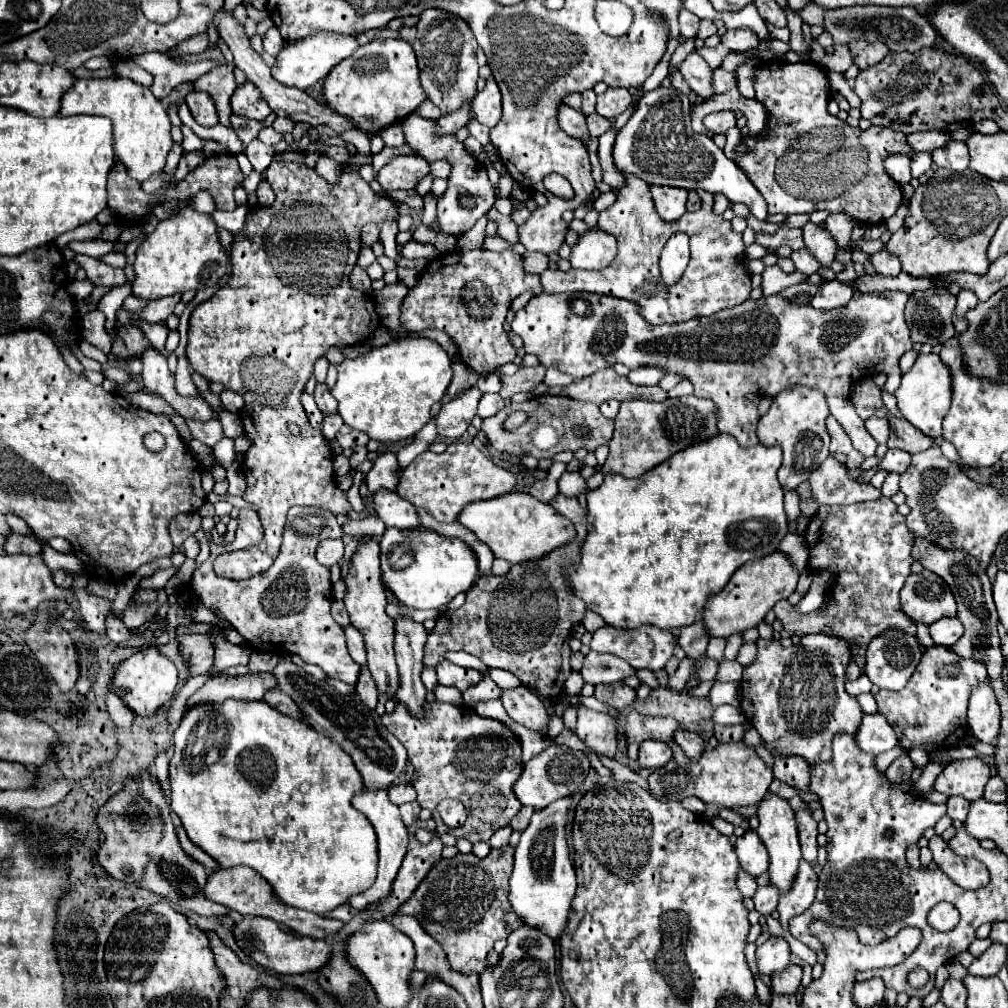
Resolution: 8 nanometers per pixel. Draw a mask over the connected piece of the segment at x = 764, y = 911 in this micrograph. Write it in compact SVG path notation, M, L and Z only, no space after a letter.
M771 884L761 886L761 888L757 888L757 894L755 894L755 898L753 898L755 910L757 910L761 916L767 918L767 916L771 916L771 914L775 912L777 900L779 900L779 892L777 892L775 886L771 886Z

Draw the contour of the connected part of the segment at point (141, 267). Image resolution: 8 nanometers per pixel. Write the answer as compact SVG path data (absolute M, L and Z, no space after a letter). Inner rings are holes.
M181 206L181 214L175 218L165 220L163 224L157 224L155 232L149 234L141 246L135 252L135 280L133 280L133 296L141 300L159 300L165 296L173 294L183 294L187 290L203 290L209 286L215 286L227 272L229 272L229 256L223 250L219 236L217 236L217 226L215 222L191 206Z

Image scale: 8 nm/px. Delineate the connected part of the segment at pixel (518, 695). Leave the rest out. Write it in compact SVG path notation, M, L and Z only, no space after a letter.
M527 686L501 690L501 702L507 714L525 728L531 728L535 732L545 732L549 728L545 704Z

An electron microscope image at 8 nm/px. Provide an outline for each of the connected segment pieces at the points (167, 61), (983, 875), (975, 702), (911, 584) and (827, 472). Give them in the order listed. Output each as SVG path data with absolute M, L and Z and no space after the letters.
M149 52L134 58L137 66L144 68L154 77L153 94L157 98L165 98L177 84L181 82L193 82L199 76L211 72L217 66L217 60L201 60L191 64L177 64L173 58L161 52Z
M933 836L929 840L929 848L933 852L935 864L961 888L977 890L989 884L989 870L985 864L975 858L961 858L953 850L949 850L947 842L941 836Z
M989 680L975 686L973 694L969 696L969 712L967 712L967 726L973 736L981 742L995 742L999 734L1001 710L997 696L993 694L993 686Z
M929 570L911 574L907 578L905 586L901 588L901 608L911 620L927 626L945 616L957 614L953 592L937 574Z
M833 456L825 458L817 470L809 476L809 484L813 488L813 498L819 504L855 504L865 500L877 500L881 490L871 484L857 484L847 478L845 464L837 462Z

